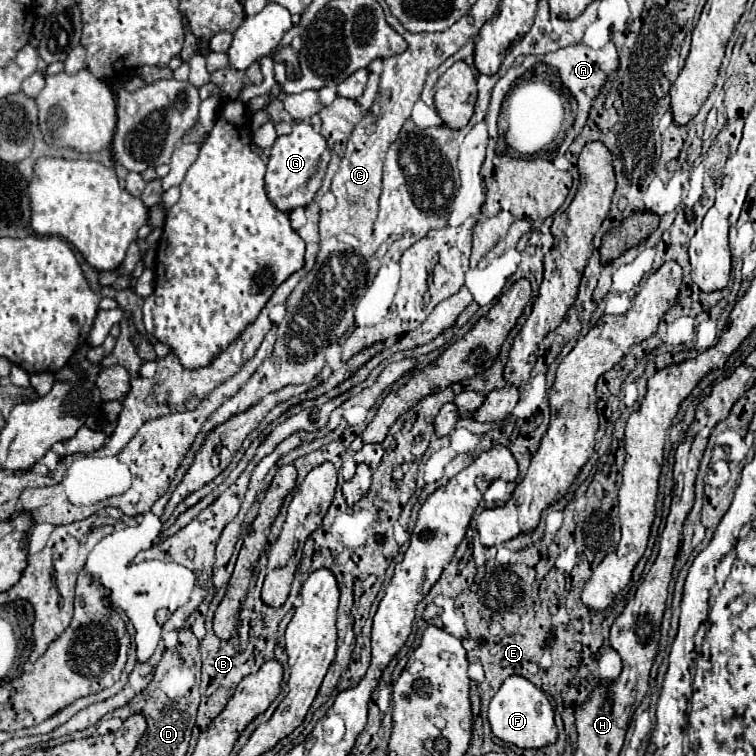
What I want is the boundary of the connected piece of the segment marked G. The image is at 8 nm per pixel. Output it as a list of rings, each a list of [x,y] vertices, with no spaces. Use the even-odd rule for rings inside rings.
[[[295,122],[293,132],[287,136],[279,136],[271,148],[271,158],[267,162],[267,174],[265,174],[265,192],[269,200],[279,210],[285,212],[291,212],[299,206],[307,206],[321,186],[327,164],[329,164],[329,150],[325,138],[317,134],[311,128],[311,124]]]

